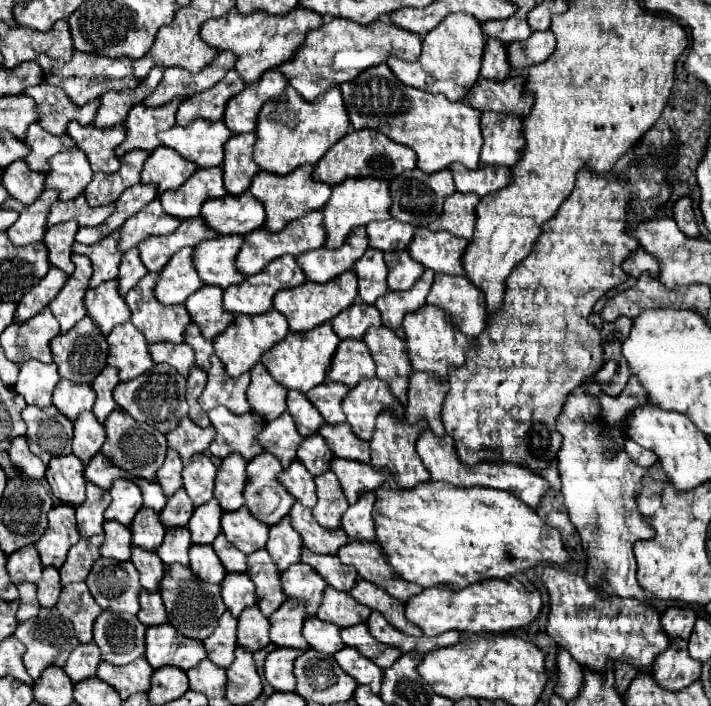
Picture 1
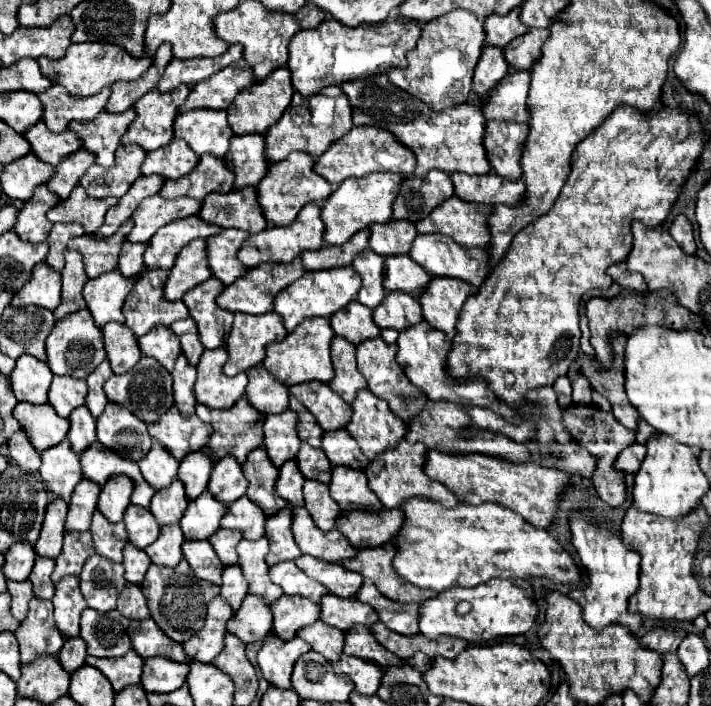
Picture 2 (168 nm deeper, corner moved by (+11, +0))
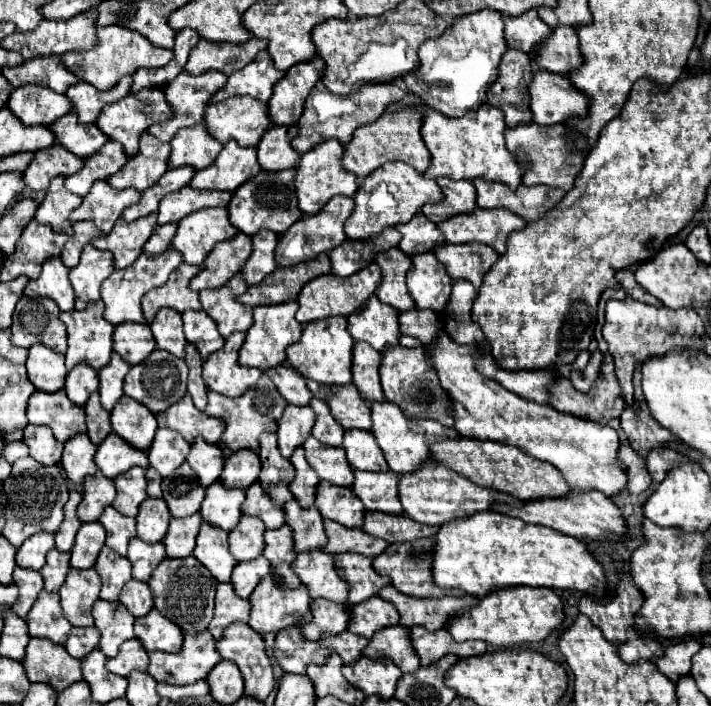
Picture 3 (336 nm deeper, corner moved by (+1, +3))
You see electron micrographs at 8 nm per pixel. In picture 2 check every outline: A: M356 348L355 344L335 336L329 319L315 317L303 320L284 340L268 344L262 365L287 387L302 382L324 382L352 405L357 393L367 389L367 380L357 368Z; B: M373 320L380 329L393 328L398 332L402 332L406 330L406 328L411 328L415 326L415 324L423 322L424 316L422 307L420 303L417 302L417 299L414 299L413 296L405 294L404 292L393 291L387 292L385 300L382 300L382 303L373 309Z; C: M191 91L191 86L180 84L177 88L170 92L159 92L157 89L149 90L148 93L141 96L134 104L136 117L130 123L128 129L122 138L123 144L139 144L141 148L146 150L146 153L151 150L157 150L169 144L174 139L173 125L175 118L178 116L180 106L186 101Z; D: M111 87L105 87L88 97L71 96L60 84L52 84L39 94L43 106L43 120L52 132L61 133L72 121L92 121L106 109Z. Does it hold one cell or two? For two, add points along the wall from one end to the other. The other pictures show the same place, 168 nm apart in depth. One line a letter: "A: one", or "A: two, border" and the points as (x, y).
A: two, border (335, 336), (330, 342), (330, 361), (334, 375), (329, 383)
B: one
C: one
D: one

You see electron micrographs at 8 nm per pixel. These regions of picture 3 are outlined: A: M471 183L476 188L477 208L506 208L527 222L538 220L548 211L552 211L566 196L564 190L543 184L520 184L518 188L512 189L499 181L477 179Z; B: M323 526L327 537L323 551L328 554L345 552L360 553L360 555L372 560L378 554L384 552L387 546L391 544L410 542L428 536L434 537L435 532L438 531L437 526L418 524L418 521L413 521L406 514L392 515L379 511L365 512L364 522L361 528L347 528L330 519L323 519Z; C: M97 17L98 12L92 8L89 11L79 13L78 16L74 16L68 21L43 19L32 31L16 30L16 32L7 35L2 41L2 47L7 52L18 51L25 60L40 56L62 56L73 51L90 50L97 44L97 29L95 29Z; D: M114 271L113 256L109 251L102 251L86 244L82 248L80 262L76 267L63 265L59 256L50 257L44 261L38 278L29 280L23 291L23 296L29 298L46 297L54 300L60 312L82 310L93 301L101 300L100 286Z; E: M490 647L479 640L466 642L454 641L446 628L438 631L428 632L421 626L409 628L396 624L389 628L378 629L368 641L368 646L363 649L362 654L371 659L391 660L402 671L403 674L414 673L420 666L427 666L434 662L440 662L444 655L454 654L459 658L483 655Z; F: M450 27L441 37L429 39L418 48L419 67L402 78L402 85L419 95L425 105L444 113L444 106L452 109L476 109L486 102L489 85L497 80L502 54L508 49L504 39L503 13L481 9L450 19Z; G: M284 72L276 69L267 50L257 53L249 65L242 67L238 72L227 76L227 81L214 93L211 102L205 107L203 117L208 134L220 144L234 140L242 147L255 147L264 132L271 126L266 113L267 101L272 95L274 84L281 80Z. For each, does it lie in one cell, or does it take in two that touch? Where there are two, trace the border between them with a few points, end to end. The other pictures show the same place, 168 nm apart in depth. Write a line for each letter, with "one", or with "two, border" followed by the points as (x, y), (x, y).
A: one
B: two, border (360, 528), (372, 536), (382, 538), (390, 544)
C: one
D: two, border (69, 268), (68, 279), (74, 294), (74, 309)
E: two, border (408, 628), (409, 641), (417, 654), (420, 665)
F: one
G: two, border (211, 102), (217, 102), (230, 96), (249, 95), (266, 103)

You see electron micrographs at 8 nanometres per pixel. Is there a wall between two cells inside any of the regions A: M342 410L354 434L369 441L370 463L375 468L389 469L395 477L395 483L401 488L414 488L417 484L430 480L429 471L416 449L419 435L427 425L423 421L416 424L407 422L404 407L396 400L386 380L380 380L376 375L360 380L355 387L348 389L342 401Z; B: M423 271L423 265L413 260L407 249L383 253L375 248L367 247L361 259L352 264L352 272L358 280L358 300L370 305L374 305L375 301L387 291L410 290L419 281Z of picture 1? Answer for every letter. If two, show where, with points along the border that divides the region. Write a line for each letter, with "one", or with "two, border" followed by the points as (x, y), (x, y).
A: two, border (403, 417), (397, 416), (390, 409), (384, 409), (375, 419), (375, 425), (369, 441)
B: two, border (384, 253), (383, 260), (387, 271), (386, 283), (389, 290)

